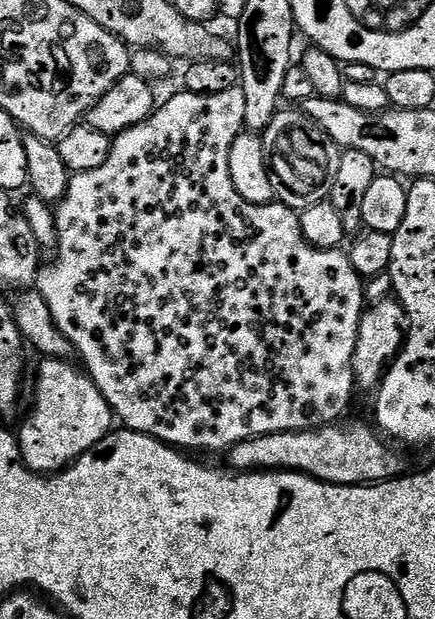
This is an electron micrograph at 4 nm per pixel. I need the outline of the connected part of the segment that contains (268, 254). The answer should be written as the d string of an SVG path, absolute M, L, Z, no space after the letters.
M240 85L232 86L227 92L215 92L214 94L180 93L171 95L162 106L160 103L146 122L135 124L131 128L124 130L123 133L116 135L112 139L113 147L107 156L106 162L100 165L99 168L91 168L91 172L79 172L70 177L67 192L55 206L55 217L57 219L55 255L57 254L57 263L54 266L46 265L38 270L35 283L36 293L41 294L47 304L47 308L51 308L51 316L55 320L59 332L63 332L63 336L67 336L67 340L73 346L76 357L79 356L85 361L86 367L84 366L84 369L99 388L99 392L103 392L107 404L113 409L116 421L126 430L149 434L152 438L159 439L160 442L168 442L174 448L184 448L189 452L194 452L193 450L221 450L221 452L227 452L235 444L239 444L243 440L251 440L255 436L278 434L279 432L295 432L296 430L315 430L318 426L328 426L336 423L342 417L340 414L348 408L349 397L352 396L353 392L355 393L353 372L351 370L352 357L355 354L356 337L359 335L361 315L367 306L365 290L361 287L363 279L361 275L355 272L348 253L344 249L319 250L316 246L309 243L303 236L301 220L296 213L282 212L280 209L277 209L277 211L273 210L274 208L251 204L247 200L243 200L243 196L239 196L239 192L231 180L229 153L231 152L231 144L235 144L235 140L246 129L244 124L244 94Z

